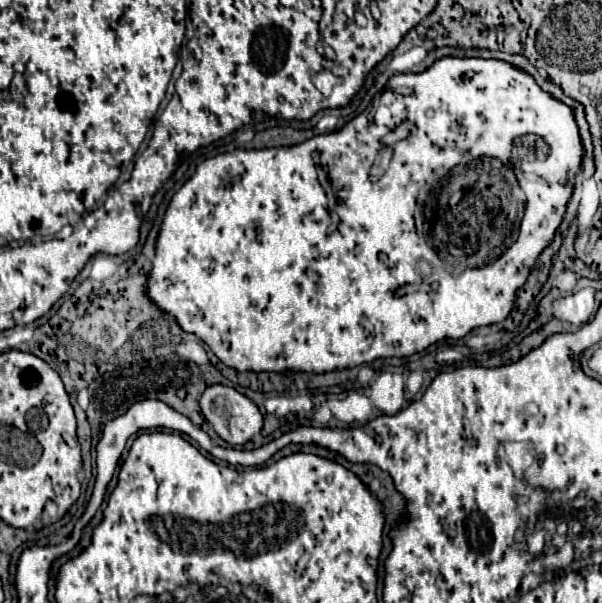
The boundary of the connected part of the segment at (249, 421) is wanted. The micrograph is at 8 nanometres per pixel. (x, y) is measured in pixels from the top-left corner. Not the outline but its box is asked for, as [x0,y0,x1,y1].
[200,385,264,445]

